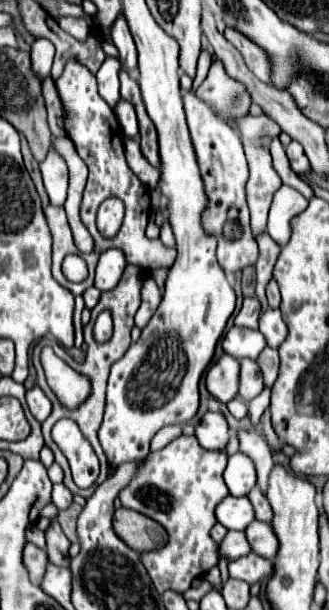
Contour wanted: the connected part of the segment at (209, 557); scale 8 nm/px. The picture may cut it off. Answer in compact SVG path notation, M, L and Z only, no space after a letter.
M178 436L160 452L150 452L138 464L134 480L118 494L122 506L156 520L168 532L168 544L160 550L140 552L142 566L152 576L158 594L166 590L182 594L194 578L202 578L204 572L218 564L218 544L210 538L210 528L216 524L214 508L228 496L222 478L226 460L222 452L204 450L196 436Z

